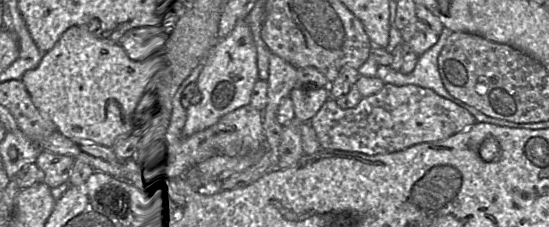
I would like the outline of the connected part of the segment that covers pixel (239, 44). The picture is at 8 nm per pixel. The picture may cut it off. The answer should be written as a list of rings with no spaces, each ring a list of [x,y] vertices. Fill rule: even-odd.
[[[242,20],[227,37],[219,40],[207,55],[196,81],[200,100],[186,107],[185,134],[192,135],[203,131],[216,124],[224,115],[248,105],[258,80],[256,44],[249,26]]]

